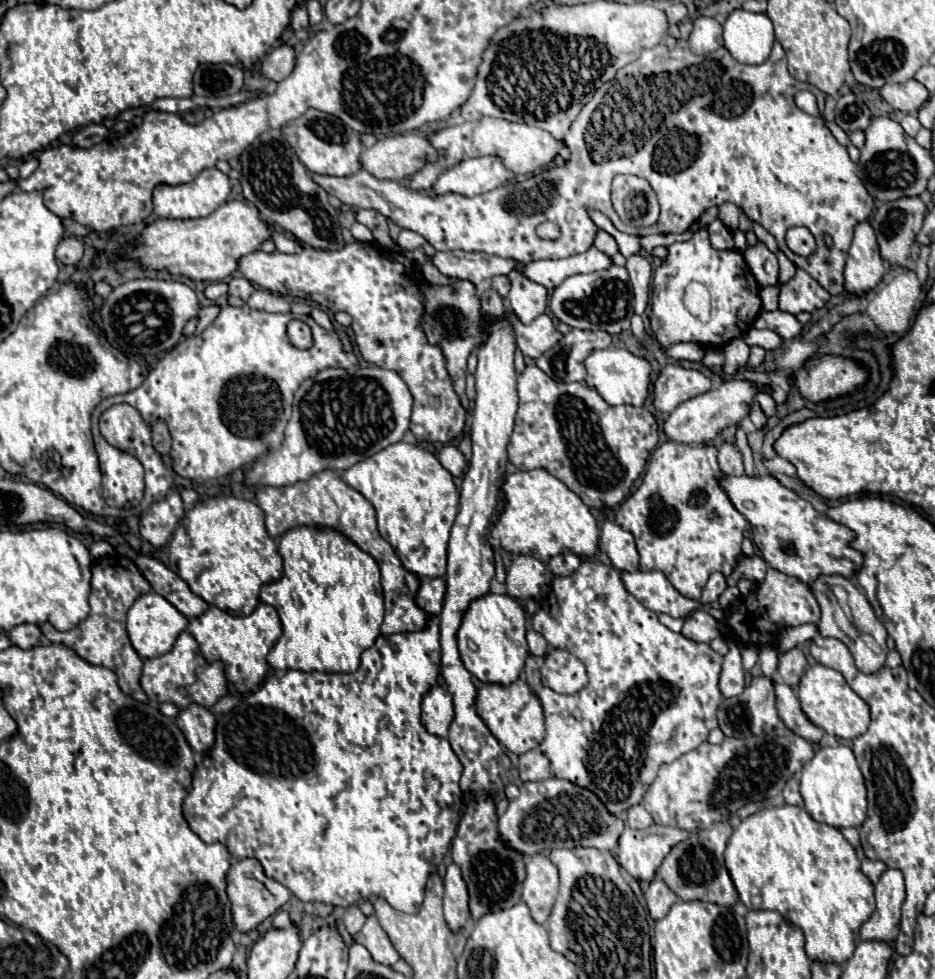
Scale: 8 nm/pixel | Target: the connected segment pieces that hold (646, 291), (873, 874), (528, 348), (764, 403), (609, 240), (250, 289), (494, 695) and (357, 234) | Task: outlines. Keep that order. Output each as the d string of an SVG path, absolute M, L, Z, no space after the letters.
M632 255L626 261L626 269L634 287L634 295L636 295L636 305L634 311L638 315L644 313L648 299L650 299L650 279L652 279L652 265L646 257L640 255Z
M864 859L862 861L862 873L876 883L876 879L880 879L880 875L886 871L886 863L884 861L872 861L872 859Z
M508 311L506 319L510 321L510 325L514 329L516 347L522 351L524 357L538 359L542 353L546 353L548 349L552 349L562 339L562 333L554 327L552 319L546 313L538 315L528 325L522 323L512 311Z
M756 391L754 401L756 401L756 403L760 403L762 411L764 411L768 417L776 413L776 403L774 403L774 399L772 399L768 393L764 393L764 391Z
M600 231L600 233L596 235L596 241L594 241L594 247L596 247L596 249L600 249L602 253L610 255L610 257L618 253L618 245L616 245L614 237L612 237L610 233L606 233L606 231Z
M232 277L232 279L228 281L228 293L230 293L230 295L236 295L236 297L242 297L244 301L246 301L254 291L256 291L254 285L252 285L248 279L244 279L244 277Z
M518 679L516 683L502 687L502 685L482 685L478 689L476 699L478 715L484 719L492 735L512 753L522 755L534 747L538 747L544 739L544 713L542 705L536 699L536 695L530 691L528 683L524 679Z
M354 223L354 225L350 227L350 233L352 233L352 237L354 237L356 241L368 241L368 243L374 241L372 233L368 231L368 227L364 227L364 225L360 225L360 223Z

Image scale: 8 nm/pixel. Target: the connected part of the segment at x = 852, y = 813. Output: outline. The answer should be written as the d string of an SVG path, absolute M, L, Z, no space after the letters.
M848 745L818 749L814 759L802 767L800 793L804 797L806 811L818 823L844 829L844 827L860 827L866 819L866 805L868 805L866 785L860 767L856 763L856 757Z

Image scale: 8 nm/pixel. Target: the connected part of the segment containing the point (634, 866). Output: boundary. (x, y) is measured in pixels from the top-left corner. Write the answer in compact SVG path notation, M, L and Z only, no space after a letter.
M652 825L642 831L626 827L618 843L618 863L634 879L652 881L668 851L688 835L688 831L680 831L678 827Z

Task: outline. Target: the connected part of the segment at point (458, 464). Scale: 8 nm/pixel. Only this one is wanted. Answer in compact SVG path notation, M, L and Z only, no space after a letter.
M446 445L446 447L440 449L440 453L438 453L438 461L440 461L442 467L448 469L454 477L460 477L460 475L464 473L466 459L464 459L464 455L462 455L456 447L452 447L452 445Z

